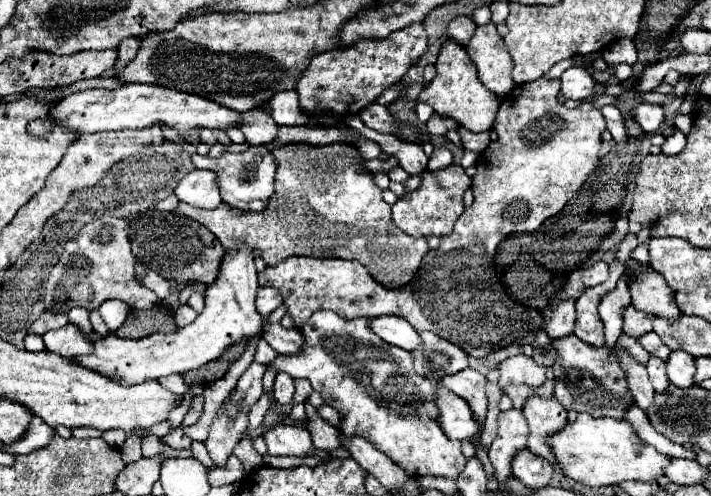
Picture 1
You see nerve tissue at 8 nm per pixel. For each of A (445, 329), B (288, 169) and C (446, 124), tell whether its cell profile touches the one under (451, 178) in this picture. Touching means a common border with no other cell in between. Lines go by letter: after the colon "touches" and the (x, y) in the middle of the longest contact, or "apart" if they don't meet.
A: touches (454, 225)
B: touches (401, 229)
C: apart

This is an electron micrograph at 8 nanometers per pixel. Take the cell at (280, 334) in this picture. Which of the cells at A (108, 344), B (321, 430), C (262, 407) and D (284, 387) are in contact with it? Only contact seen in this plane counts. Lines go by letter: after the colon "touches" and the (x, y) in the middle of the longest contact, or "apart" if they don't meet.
A: touches (261, 327)
B: apart
C: apart
D: apart

